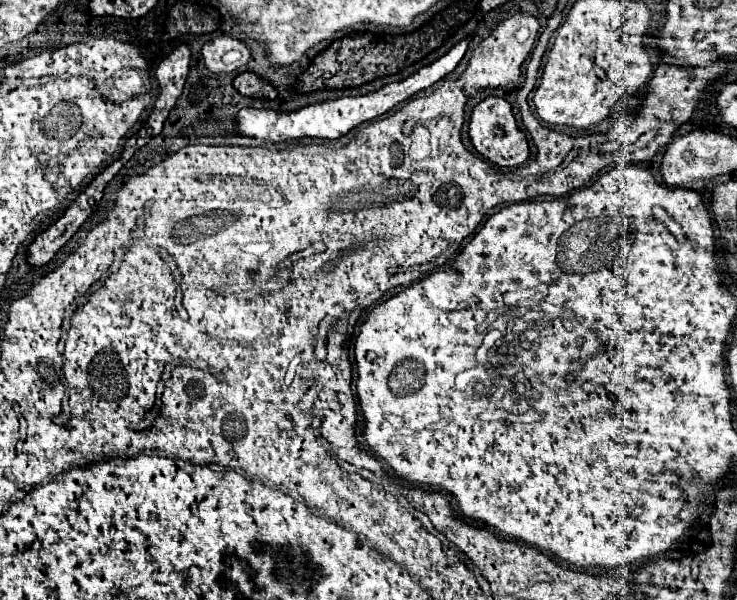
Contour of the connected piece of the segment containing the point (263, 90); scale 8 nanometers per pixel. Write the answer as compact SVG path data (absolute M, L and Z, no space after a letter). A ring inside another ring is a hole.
M254 72L238 74L232 84L242 96L248 98L276 98L276 88L266 80L260 80Z

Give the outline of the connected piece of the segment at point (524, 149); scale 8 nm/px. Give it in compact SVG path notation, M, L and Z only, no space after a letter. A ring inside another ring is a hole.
M488 96L480 104L476 104L474 110L472 110L472 114L470 114L468 134L470 134L472 146L478 150L478 154L484 156L486 160L498 164L498 166L508 166L508 168L520 166L528 158L528 142L526 142L526 136L518 130L516 120L512 116L512 108L510 108L510 104L504 98ZM496 126L500 126L504 130L504 136L502 138L498 138L494 134L494 128Z

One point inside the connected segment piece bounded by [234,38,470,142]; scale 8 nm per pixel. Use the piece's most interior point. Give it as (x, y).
(333, 119)

